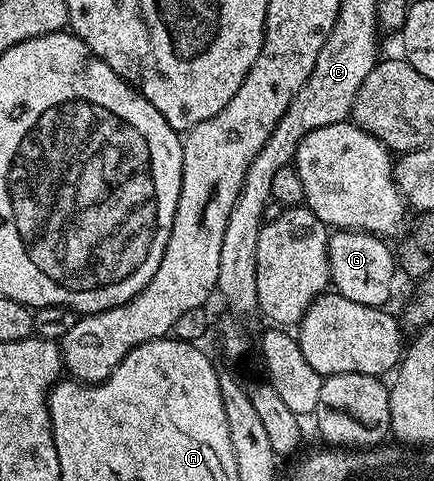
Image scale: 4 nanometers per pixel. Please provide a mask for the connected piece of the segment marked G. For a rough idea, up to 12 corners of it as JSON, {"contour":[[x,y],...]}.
{"contour":[[368,231],[328,241],[335,292],[387,306],[396,255]]}

